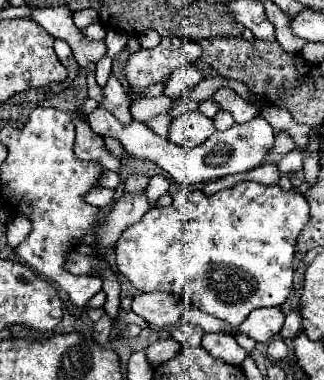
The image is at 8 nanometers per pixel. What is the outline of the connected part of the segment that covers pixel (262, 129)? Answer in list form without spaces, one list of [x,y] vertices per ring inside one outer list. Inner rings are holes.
[[[97,106],[95,110],[89,112],[89,126],[93,132],[97,132],[103,138],[111,136],[111,138],[119,140],[123,144],[123,148],[127,152],[131,152],[133,156],[159,164],[163,170],[167,170],[181,184],[209,182],[209,180],[217,180],[217,178],[223,178],[229,174],[253,170],[253,168],[261,166],[261,162],[269,154],[269,148],[273,146],[273,128],[261,116],[253,118],[251,122],[245,122],[245,124],[233,124],[225,132],[215,132],[215,136],[211,136],[211,140],[207,140],[205,144],[201,144],[199,148],[193,148],[193,150],[177,148],[175,144],[167,142],[167,138],[157,136],[143,122],[131,120],[129,124],[121,124],[103,106]]]

